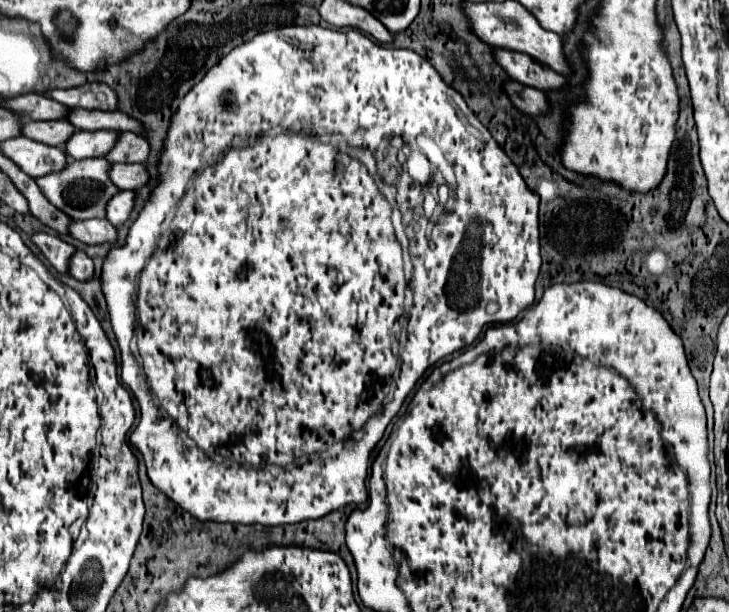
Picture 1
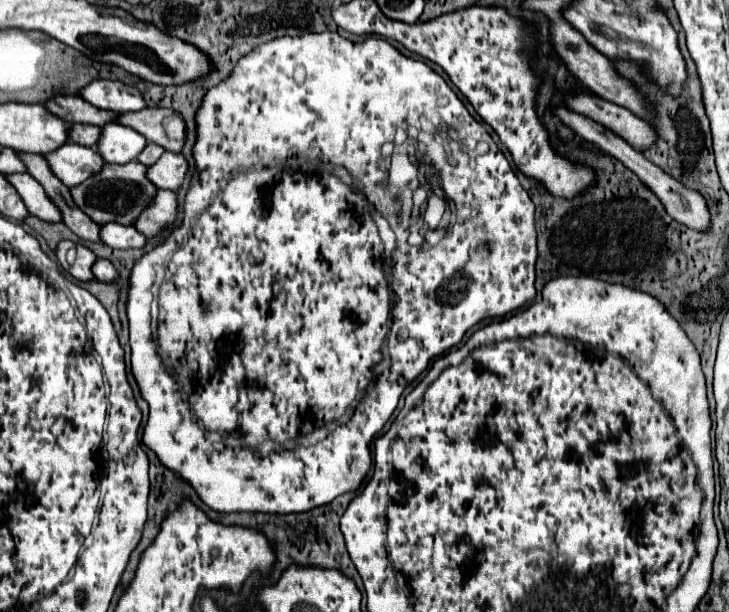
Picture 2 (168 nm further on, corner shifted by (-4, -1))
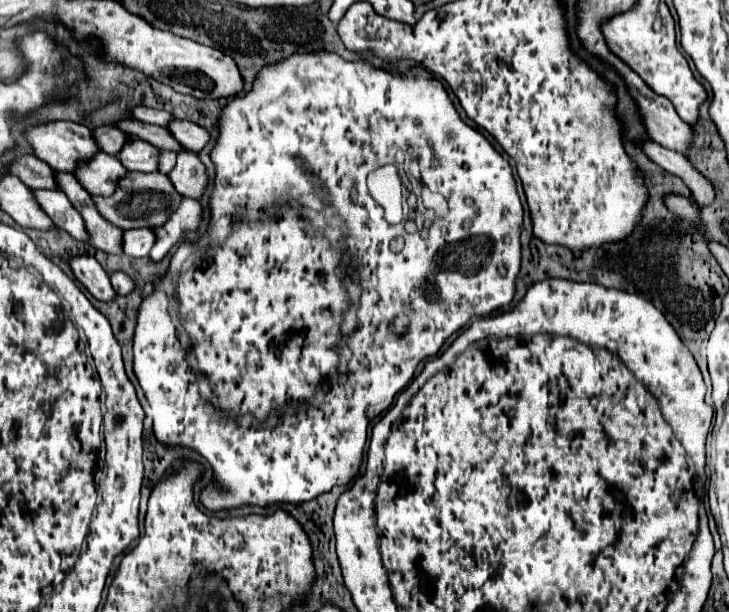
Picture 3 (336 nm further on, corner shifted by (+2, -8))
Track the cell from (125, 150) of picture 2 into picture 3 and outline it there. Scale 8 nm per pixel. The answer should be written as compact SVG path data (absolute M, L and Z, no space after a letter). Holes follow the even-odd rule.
M130 140L126 148L118 154L122 164L132 170L132 172L158 172L158 158L160 158L160 148L152 146L146 140Z

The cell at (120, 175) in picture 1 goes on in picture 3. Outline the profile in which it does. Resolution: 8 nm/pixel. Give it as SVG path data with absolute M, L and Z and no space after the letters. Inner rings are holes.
M180 152L176 168L168 176L178 188L178 192L182 192L182 196L186 198L202 198L208 186L206 166L194 152Z

